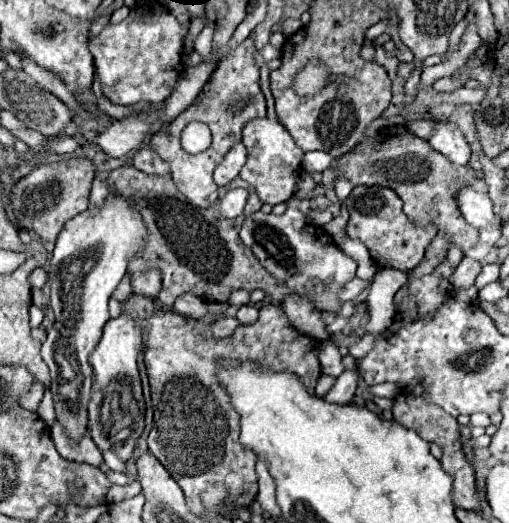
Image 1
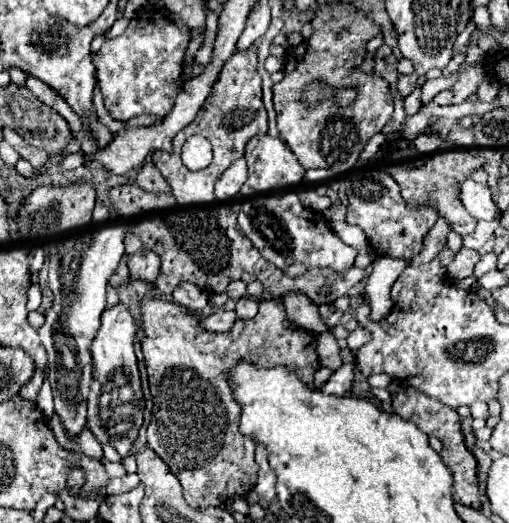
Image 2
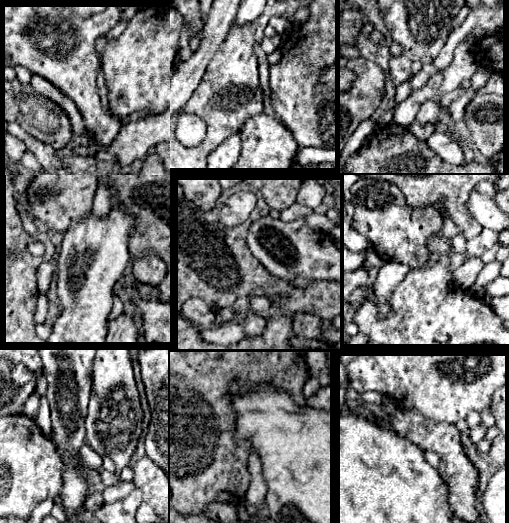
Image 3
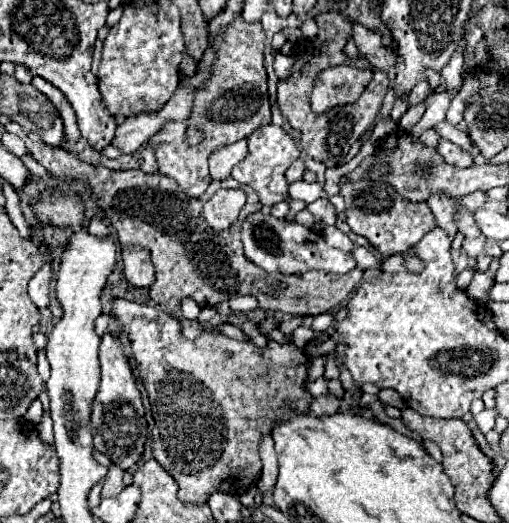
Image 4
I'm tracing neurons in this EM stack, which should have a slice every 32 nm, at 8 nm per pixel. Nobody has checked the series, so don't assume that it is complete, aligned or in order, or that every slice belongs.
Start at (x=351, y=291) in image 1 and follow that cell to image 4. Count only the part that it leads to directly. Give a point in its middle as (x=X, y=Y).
(x=148, y=211)

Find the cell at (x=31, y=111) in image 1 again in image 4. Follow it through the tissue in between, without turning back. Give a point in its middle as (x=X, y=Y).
(x=27, y=107)

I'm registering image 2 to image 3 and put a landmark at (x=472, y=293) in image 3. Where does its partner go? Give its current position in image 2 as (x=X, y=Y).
(x=467, y=287)

